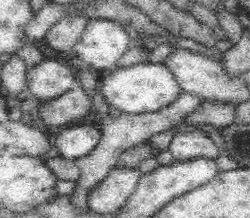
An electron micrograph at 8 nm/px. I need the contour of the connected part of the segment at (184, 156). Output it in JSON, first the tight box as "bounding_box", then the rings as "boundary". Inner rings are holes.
{"bounding_box":[168,129,220,161],"boundary":[[[198,129],[191,132],[178,132],[173,135],[168,150],[177,161],[187,161],[195,157],[216,159],[220,154],[209,134]]]}

